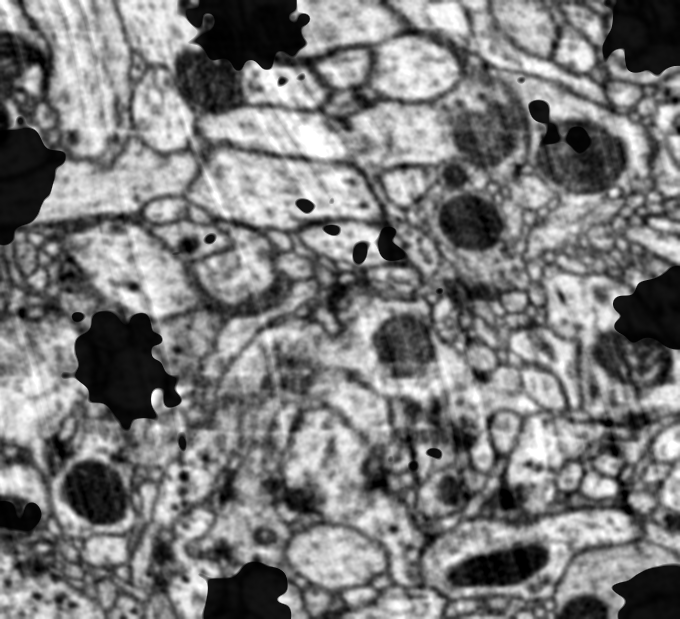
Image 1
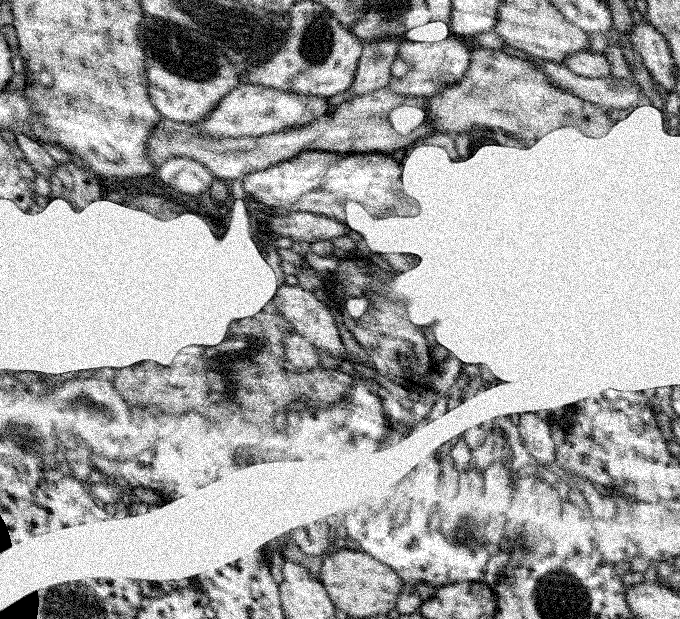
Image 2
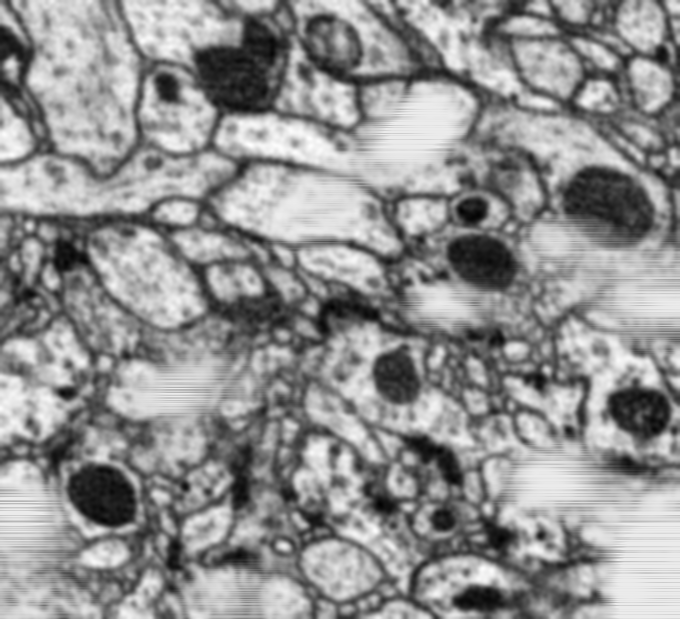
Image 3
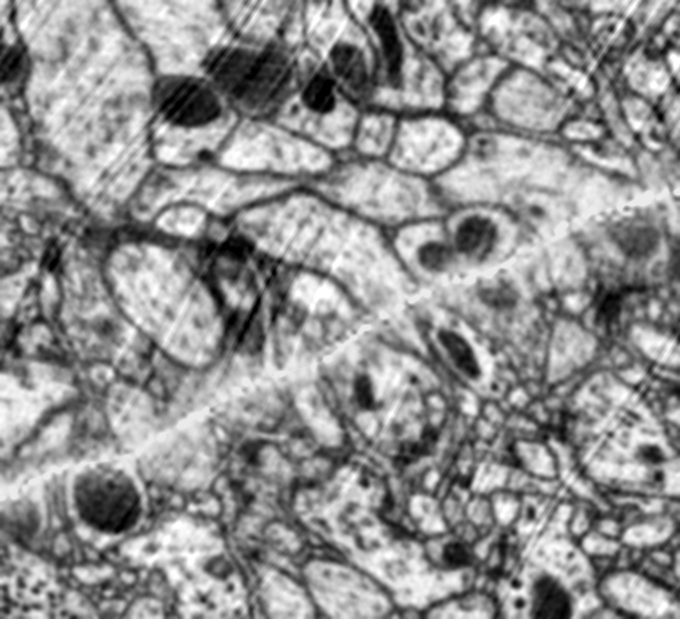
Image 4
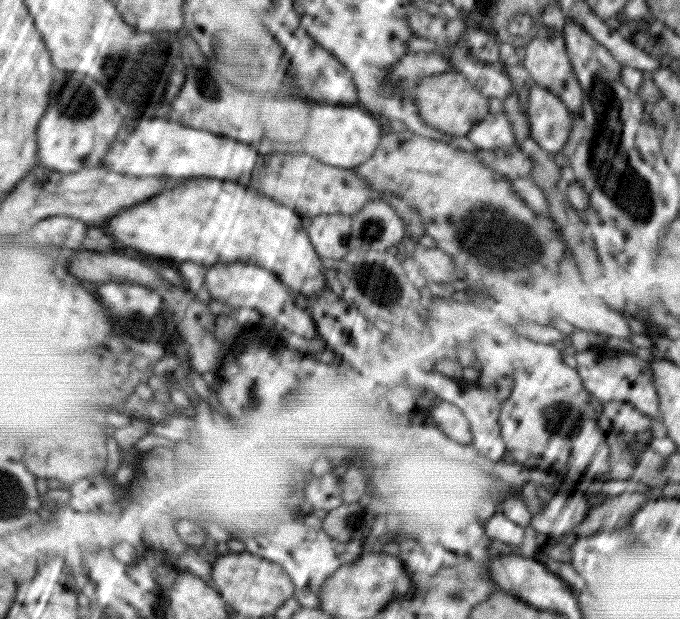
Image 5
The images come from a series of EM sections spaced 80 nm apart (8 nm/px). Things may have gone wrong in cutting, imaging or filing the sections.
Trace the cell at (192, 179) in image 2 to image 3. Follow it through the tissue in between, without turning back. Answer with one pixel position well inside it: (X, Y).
(174, 213)

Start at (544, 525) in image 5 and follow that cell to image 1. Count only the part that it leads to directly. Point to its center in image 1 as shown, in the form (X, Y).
(670, 446)

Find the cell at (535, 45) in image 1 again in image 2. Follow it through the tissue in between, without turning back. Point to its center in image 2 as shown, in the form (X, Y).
(530, 22)

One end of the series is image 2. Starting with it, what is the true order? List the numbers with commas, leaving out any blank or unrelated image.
2, 4, 5, 3, 1

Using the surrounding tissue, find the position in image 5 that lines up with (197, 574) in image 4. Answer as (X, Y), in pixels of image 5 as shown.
(108, 556)

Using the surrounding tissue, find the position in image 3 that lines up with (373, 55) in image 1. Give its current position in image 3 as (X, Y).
(414, 88)

